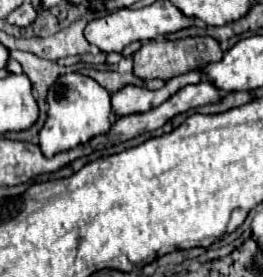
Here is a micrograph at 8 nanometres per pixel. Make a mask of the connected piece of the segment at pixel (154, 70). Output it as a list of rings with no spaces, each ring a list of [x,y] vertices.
[[[194,36],[184,40],[168,40],[168,38],[156,38],[156,40],[144,40],[142,48],[134,54],[134,74],[142,80],[162,78],[170,80],[174,76],[186,74],[190,70],[198,70],[210,62],[216,62],[222,58],[222,50],[218,42],[210,36]]]

